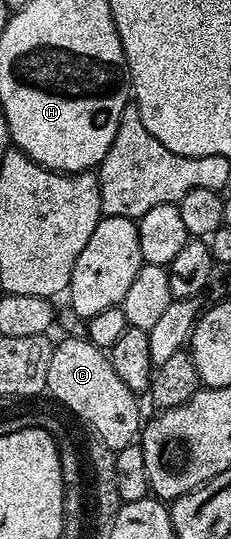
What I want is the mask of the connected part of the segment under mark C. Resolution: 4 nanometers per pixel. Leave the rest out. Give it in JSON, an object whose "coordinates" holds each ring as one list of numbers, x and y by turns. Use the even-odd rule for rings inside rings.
{"coordinates":[[87,337,64,339,53,346,46,391,66,410,73,411,85,423,88,431,99,433,114,452,137,442,142,430,137,392,122,385,107,354,101,348,95,347]]}

